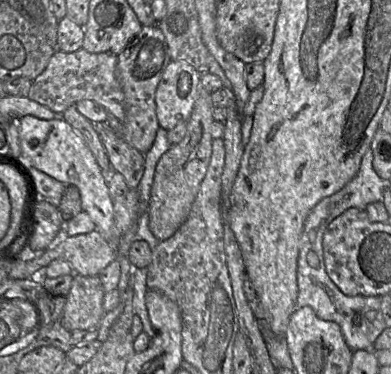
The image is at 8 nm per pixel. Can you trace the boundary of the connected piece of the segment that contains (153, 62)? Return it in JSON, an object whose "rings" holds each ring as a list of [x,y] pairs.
{"rings":[[[157,25],[142,26],[126,48],[117,55],[115,77],[124,93],[125,120],[122,139],[145,154],[153,145],[159,123],[156,115],[155,93],[167,65],[172,61],[166,39]]]}

